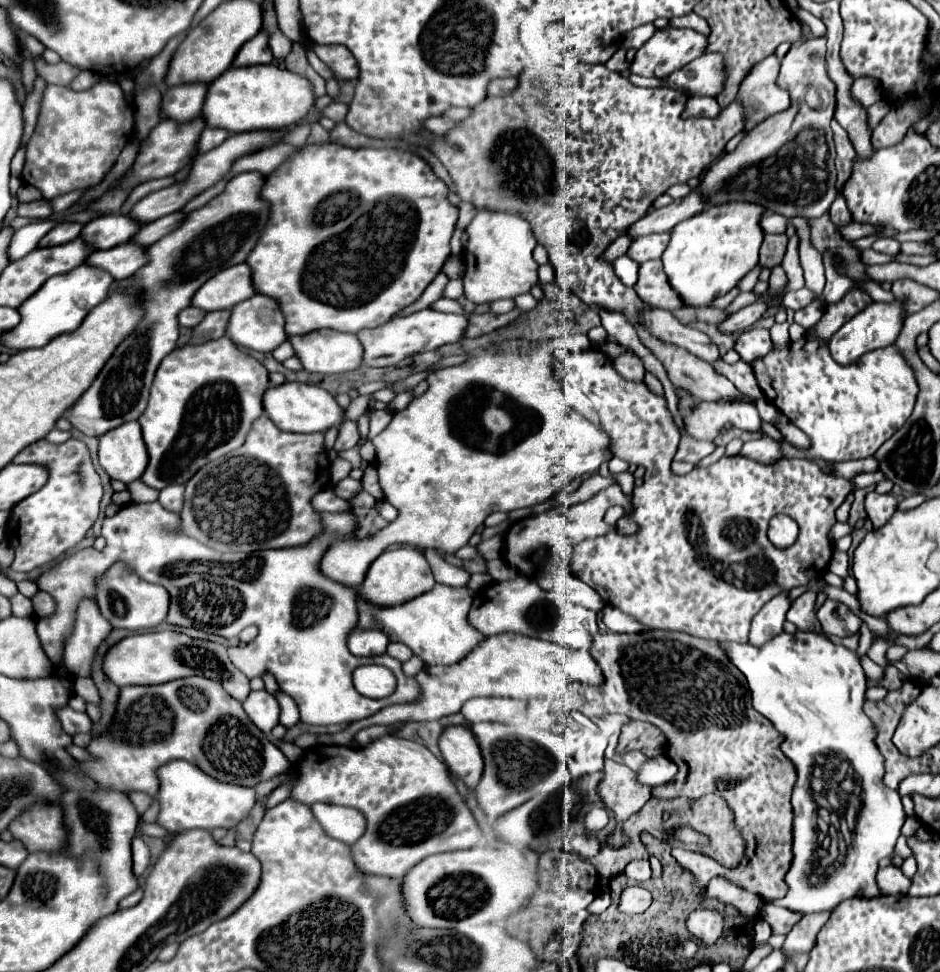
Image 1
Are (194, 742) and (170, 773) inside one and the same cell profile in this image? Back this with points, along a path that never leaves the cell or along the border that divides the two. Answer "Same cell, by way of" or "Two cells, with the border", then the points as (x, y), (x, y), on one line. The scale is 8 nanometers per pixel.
Two cells, with the border (156, 797), (159, 791), (156, 771), (161, 766), (167, 764), (167, 762), (180, 759), (188, 760), (199, 766), (206, 773)

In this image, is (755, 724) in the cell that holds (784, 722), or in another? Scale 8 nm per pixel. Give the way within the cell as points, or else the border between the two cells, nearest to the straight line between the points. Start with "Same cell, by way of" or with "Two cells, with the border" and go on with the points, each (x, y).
Two cells, with the border (749, 686), (753, 708), (759, 714), (768, 718), (773, 723), (775, 730), (784, 737), (784, 742), (780, 745), (780, 749), (791, 761)

